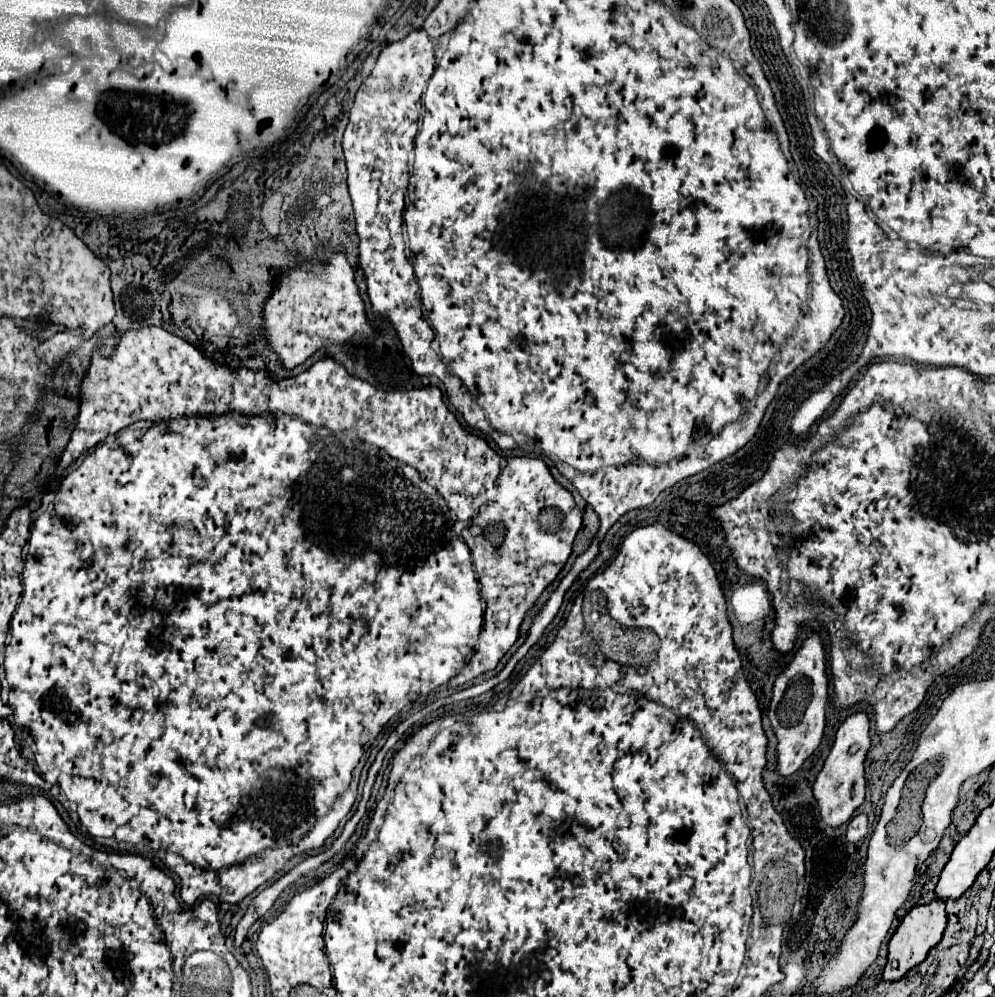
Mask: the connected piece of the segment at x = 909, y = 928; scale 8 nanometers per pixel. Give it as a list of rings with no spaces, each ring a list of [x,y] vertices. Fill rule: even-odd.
[[[933,900],[925,906],[911,908],[889,940],[889,956],[887,956],[883,980],[903,978],[913,966],[921,964],[925,960],[927,952],[941,940],[945,924],[947,924],[947,910],[945,910],[945,902],[941,902],[941,900]]]

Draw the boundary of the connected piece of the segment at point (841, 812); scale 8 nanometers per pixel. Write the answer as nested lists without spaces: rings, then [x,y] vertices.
[[[857,712],[849,716],[841,728],[837,730],[835,744],[817,774],[817,780],[813,784],[813,796],[817,800],[817,808],[821,814],[821,820],[831,826],[839,828],[841,824],[849,822],[853,812],[863,804],[865,800],[865,754],[871,746],[871,736],[869,736],[869,718],[865,712]]]

